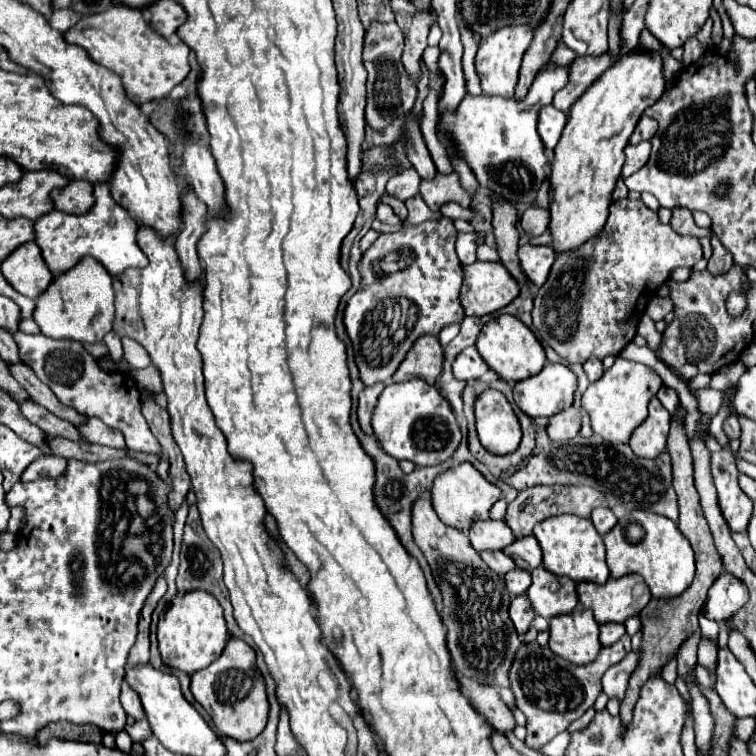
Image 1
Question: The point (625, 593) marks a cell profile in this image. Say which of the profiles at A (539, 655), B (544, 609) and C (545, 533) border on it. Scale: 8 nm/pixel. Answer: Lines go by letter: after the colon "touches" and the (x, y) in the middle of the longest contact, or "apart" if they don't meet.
A: apart
B: touches (577, 595)
C: touches (593, 581)

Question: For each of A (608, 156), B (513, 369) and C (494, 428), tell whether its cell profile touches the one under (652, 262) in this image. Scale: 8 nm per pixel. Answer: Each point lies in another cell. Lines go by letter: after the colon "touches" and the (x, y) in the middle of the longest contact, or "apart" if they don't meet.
A: touches (592, 238)
B: touches (538, 336)
C: apart

